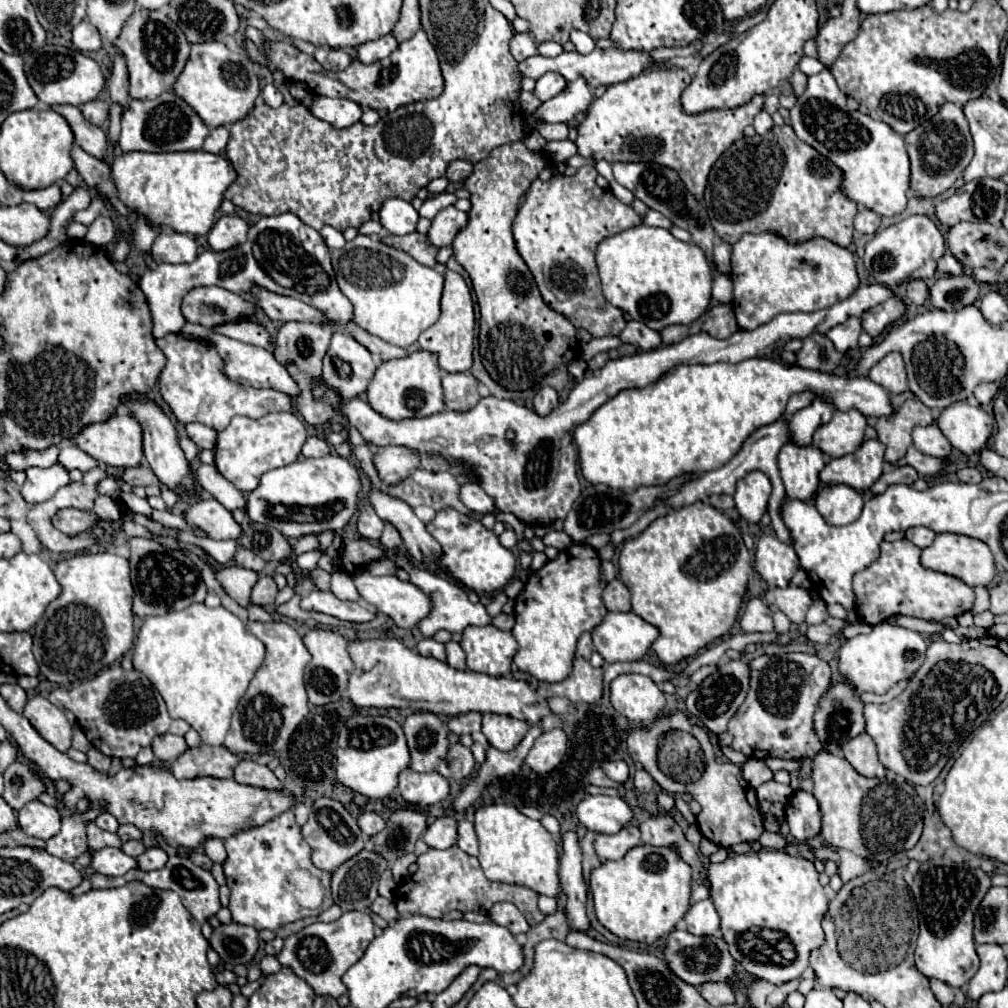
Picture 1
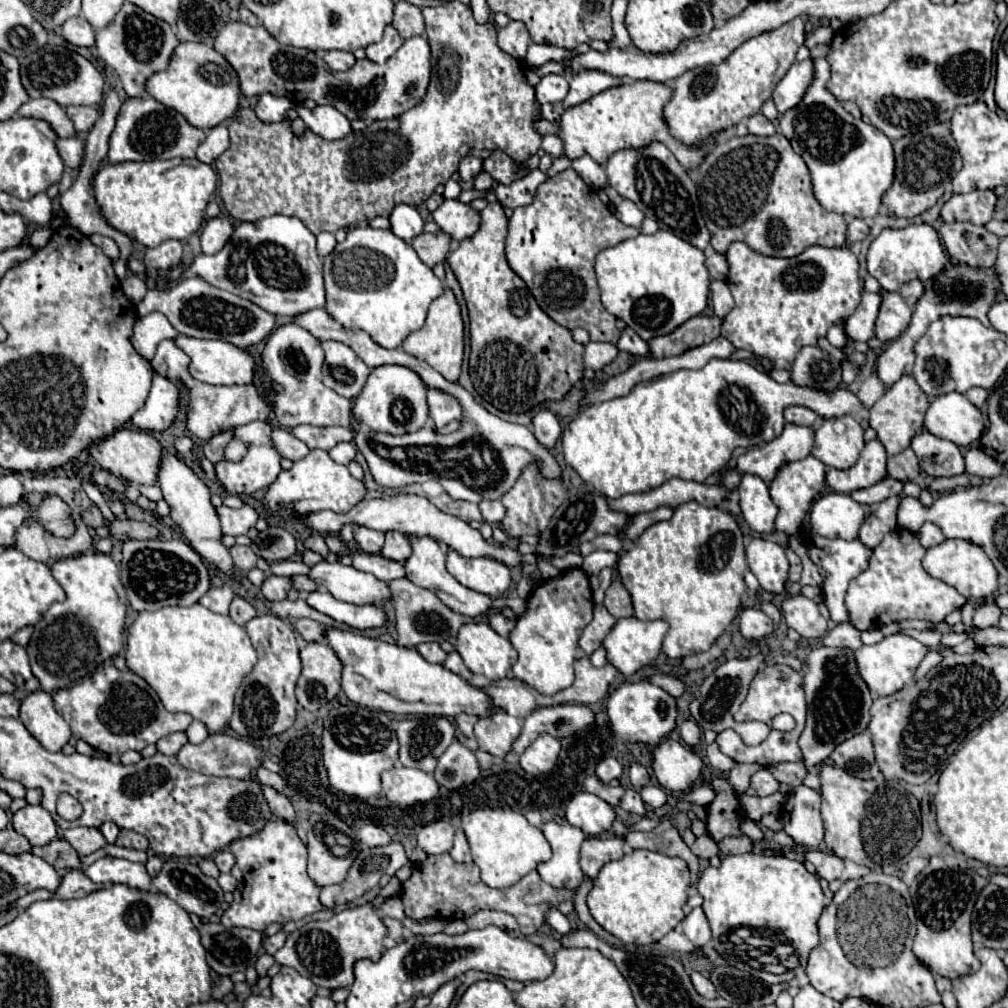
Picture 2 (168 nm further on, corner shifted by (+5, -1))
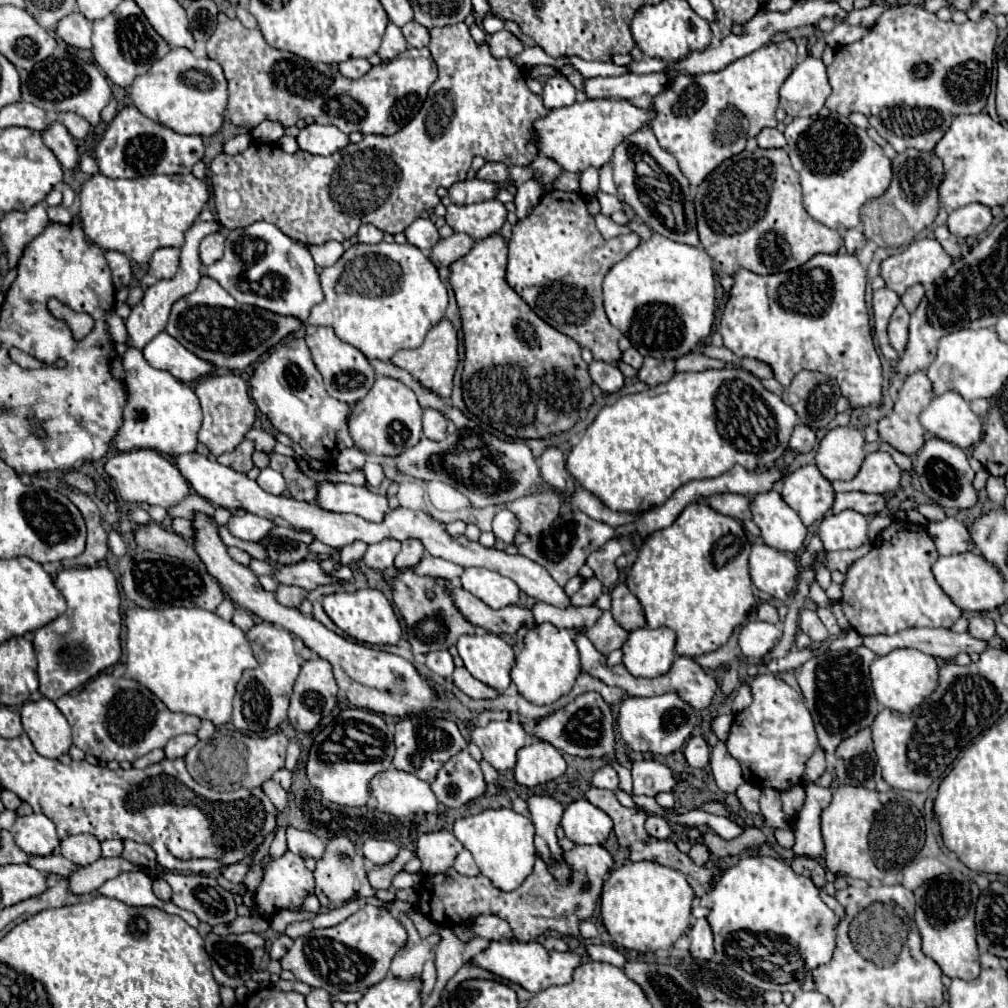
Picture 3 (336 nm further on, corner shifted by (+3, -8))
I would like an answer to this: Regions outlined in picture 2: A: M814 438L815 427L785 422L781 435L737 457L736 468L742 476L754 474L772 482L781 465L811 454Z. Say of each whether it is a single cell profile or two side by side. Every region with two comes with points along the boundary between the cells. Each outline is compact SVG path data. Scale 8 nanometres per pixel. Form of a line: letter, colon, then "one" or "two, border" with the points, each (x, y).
A: one

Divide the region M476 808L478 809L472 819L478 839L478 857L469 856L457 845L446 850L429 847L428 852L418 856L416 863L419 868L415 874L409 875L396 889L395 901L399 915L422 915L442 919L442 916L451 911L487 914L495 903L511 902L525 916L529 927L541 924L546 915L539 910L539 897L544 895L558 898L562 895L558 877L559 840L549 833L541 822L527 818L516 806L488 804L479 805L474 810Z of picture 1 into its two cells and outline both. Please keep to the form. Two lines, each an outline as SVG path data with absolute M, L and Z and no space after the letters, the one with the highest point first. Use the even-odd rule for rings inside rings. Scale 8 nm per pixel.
M507 804L479 805L472 816L478 839L479 865L491 882L518 884L544 896L562 895L559 884L559 840L538 820L527 818L516 806Z
M457 845L446 850L429 847L428 852L418 856L416 863L419 868L415 874L409 875L396 889L396 907L402 917L422 915L442 919L442 916L451 911L487 914L498 902L514 904L527 919L529 927L541 924L546 916L538 907L538 900L542 894L518 884L491 882L481 869L478 857L469 856Z

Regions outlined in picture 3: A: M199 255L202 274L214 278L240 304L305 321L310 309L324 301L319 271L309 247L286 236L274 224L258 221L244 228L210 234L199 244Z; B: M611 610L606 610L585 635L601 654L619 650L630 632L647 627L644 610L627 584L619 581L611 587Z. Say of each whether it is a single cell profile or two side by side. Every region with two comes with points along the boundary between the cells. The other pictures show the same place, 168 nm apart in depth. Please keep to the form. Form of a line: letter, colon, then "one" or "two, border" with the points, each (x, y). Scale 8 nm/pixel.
A: two, border (226, 231), (222, 255), (203, 267)
B: two, border (611, 610), (613, 618), (628, 633)

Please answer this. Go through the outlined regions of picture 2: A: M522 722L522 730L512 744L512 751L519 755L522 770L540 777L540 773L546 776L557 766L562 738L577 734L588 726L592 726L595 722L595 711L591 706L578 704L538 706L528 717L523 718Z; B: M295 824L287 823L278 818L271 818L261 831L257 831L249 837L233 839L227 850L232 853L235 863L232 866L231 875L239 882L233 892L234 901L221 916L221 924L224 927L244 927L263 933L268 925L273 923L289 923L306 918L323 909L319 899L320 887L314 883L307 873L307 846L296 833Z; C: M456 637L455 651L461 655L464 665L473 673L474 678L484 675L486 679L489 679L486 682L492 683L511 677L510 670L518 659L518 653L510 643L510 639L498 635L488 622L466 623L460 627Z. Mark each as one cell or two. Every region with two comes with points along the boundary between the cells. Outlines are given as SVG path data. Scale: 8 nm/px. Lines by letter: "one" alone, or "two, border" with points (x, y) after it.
A: two, border (560, 740), (549, 733), (541, 733), (520, 755)
B: one
C: one

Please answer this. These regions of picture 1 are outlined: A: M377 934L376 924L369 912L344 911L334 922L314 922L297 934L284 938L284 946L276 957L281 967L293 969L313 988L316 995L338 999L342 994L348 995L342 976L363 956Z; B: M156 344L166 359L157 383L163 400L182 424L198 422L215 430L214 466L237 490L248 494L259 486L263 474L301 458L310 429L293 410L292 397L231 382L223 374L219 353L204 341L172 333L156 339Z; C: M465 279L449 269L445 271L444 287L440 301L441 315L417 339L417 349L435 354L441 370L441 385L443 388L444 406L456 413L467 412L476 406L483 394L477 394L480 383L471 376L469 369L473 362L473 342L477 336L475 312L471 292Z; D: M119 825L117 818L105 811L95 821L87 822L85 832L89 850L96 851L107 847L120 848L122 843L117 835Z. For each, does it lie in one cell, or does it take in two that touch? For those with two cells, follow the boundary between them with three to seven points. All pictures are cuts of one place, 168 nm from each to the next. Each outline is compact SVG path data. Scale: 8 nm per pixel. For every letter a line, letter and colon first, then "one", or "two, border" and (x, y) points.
A: one
B: two, border (294, 411), (276, 411), (256, 418), (236, 415), (217, 433)
C: two, border (441, 371), (452, 373), (468, 371)
D: two, border (94, 823), (102, 829), (116, 833)

